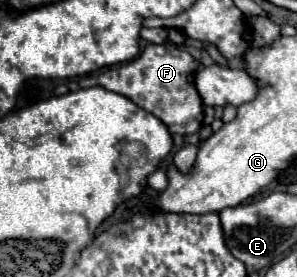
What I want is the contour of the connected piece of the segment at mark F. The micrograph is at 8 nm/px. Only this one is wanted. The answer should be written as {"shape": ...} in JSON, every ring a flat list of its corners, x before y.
{"shape":[[160,43,160,45,148,45,142,53,142,63,140,61,128,61,118,67,110,67,102,73,86,75,80,79,80,87,104,87,108,91,120,93,134,103,142,103,142,109,150,111,156,115,168,129,170,133,180,133,180,135,190,135,196,133,202,127,202,99,194,85,190,83,190,75,196,71,196,63,190,53,180,51,172,43]]}

